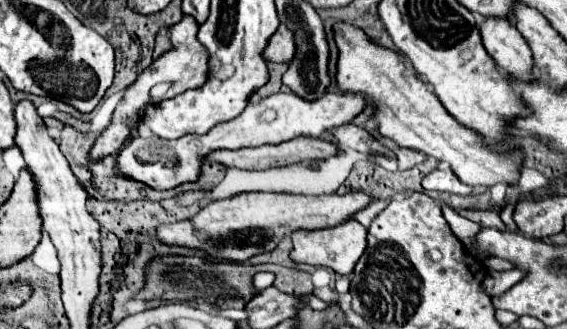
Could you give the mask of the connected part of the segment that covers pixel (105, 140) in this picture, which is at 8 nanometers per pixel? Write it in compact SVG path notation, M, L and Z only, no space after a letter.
M182 18L179 24L175 24L173 28L169 28L170 40L172 44L181 44L175 46L171 52L163 54L161 58L153 60L153 64L149 68L145 68L127 88L123 98L119 100L113 116L111 116L111 124L97 136L91 152L89 152L89 162L99 162L115 152L119 152L123 148L123 144L131 138L131 134L139 128L139 120L145 116L145 108L149 104L159 104L161 100L169 100L181 92L187 92L191 88L197 88L201 84L205 84L207 80L207 50L199 44L197 39L197 30L199 26L195 26L193 18Z

